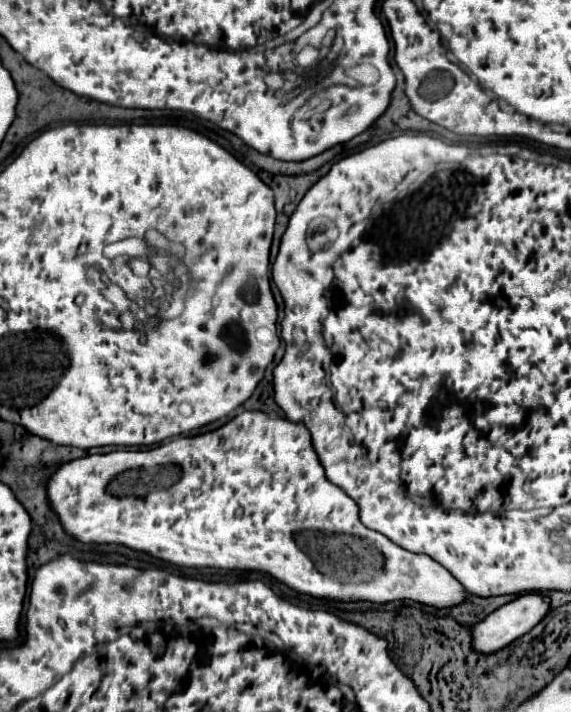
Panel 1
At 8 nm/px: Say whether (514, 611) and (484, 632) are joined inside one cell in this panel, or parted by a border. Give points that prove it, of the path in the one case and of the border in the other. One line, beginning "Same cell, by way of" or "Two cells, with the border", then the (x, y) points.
Same cell, by way of (499, 626)

